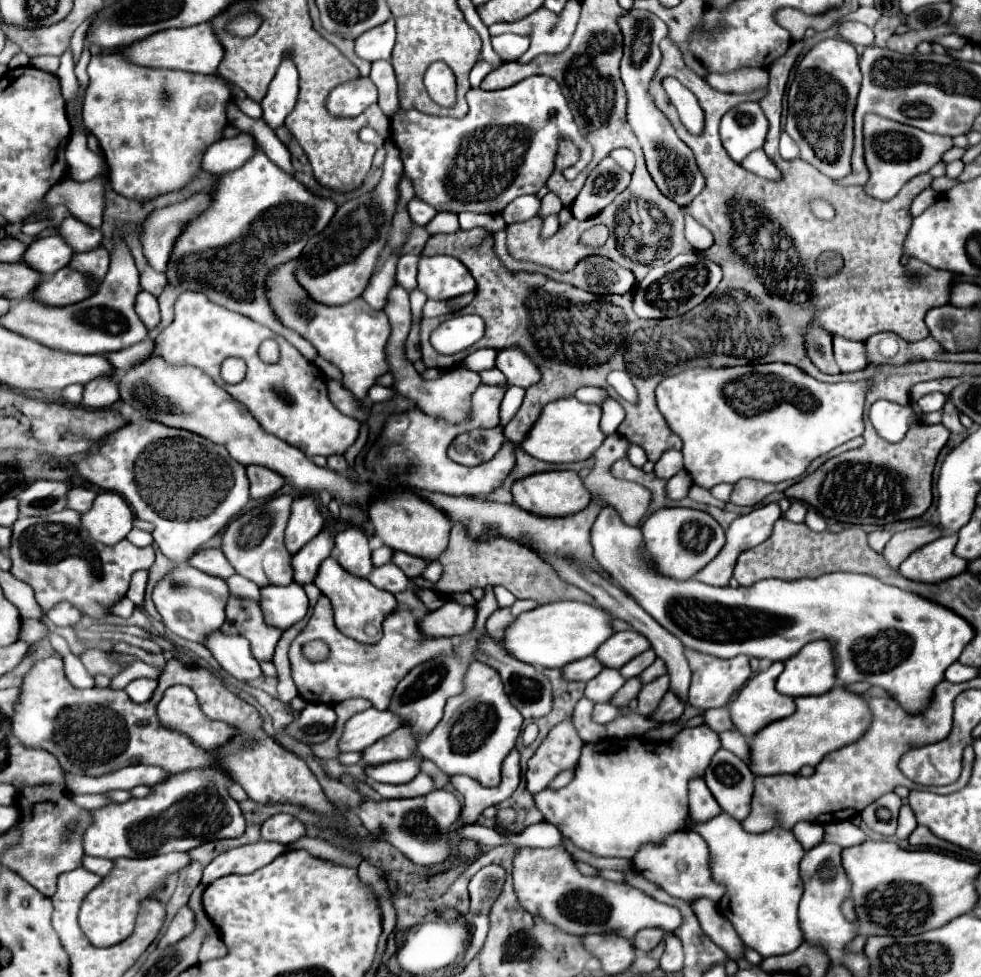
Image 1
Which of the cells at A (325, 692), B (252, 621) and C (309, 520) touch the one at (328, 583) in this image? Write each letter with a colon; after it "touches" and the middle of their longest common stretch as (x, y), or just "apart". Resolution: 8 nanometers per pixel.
A: touches (351, 636)
B: apart
C: apart

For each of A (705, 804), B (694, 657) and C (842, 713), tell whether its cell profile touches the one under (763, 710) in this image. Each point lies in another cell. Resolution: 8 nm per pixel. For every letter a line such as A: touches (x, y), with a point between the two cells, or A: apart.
A: apart
B: touches (740, 689)
C: touches (775, 720)

